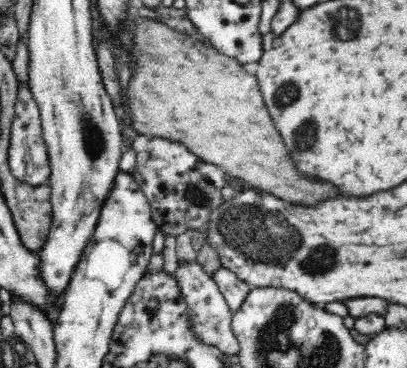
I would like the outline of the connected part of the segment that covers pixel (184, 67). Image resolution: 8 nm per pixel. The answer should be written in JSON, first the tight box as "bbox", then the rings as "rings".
{"bbox":[129,20,343,207],"rings":[[[138,20],[132,57],[137,61],[137,73],[129,87],[131,93],[132,126],[139,133],[180,141],[204,162],[223,168],[229,175],[243,179],[257,191],[274,195],[280,200],[300,207],[315,207],[343,193],[331,181],[307,177],[297,169],[293,155],[287,151],[281,133],[277,131],[268,110],[258,77],[247,73],[243,62],[219,53],[215,46],[205,46],[200,39],[179,33],[153,20]]]}

